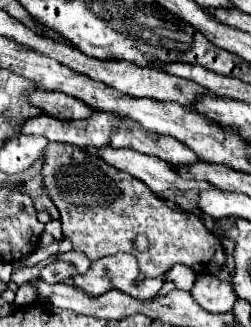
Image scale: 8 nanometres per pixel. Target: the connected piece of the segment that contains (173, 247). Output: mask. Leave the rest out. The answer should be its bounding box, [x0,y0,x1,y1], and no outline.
[42,142,226,276]

